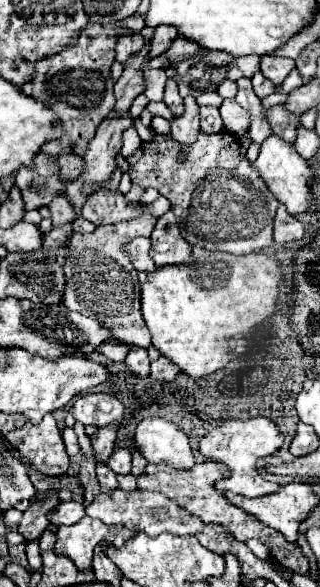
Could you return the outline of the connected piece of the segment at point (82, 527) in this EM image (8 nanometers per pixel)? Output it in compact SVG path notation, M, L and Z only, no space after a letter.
M81 518L77 524L59 526L55 552L73 560L79 570L91 568L93 548L99 542L111 542L115 546L123 546L127 540L127 530L123 526L107 526L95 518Z

